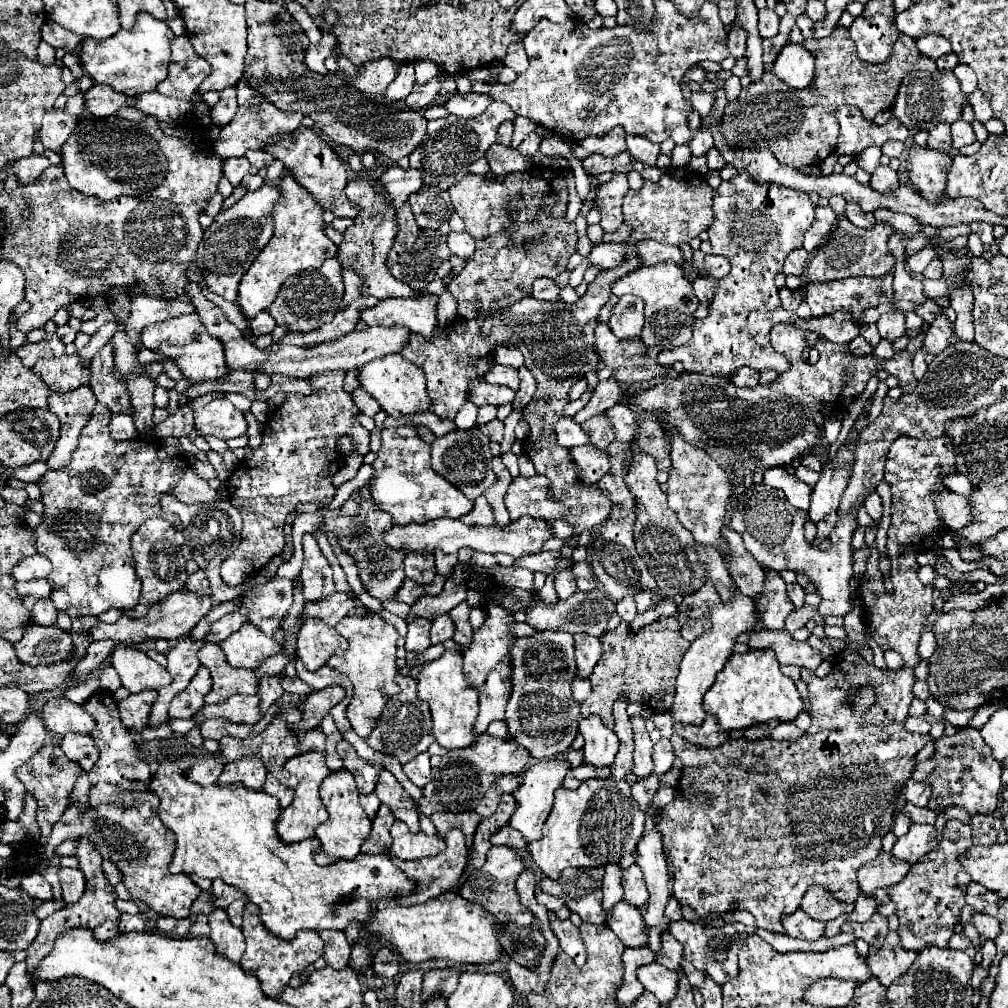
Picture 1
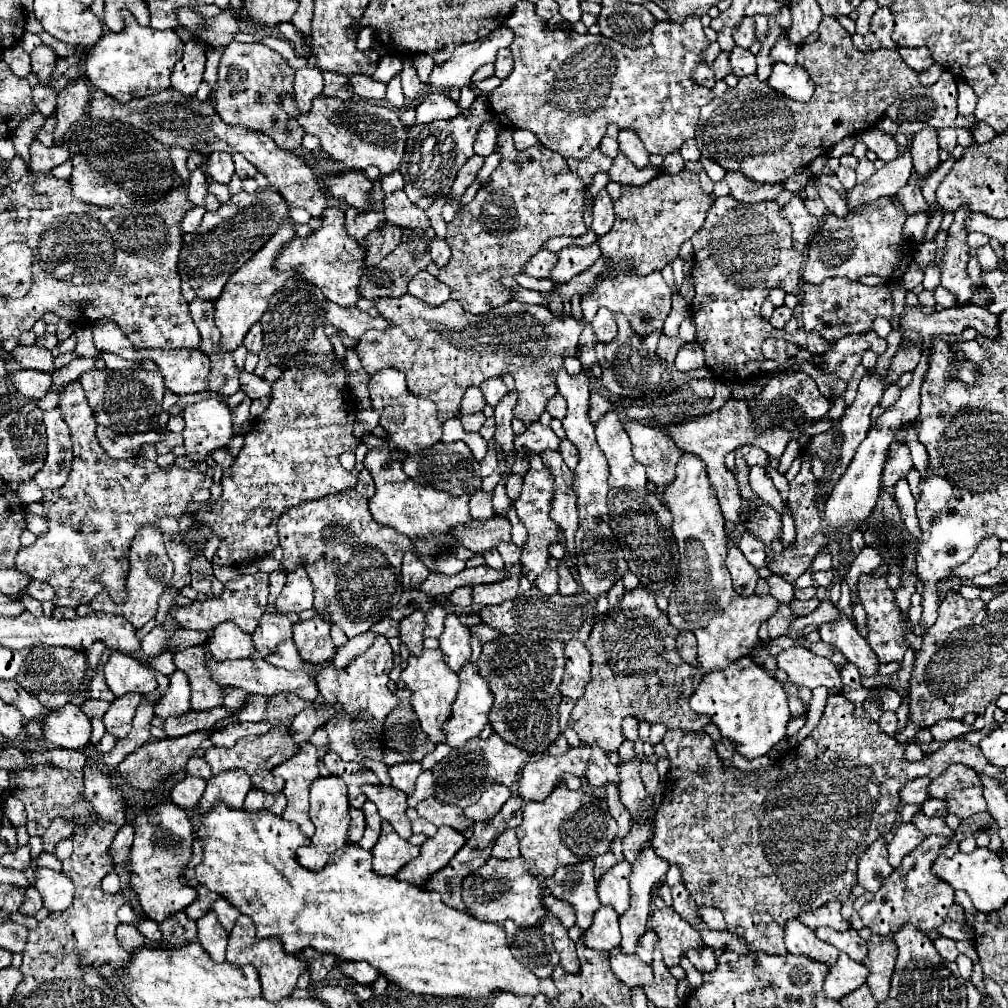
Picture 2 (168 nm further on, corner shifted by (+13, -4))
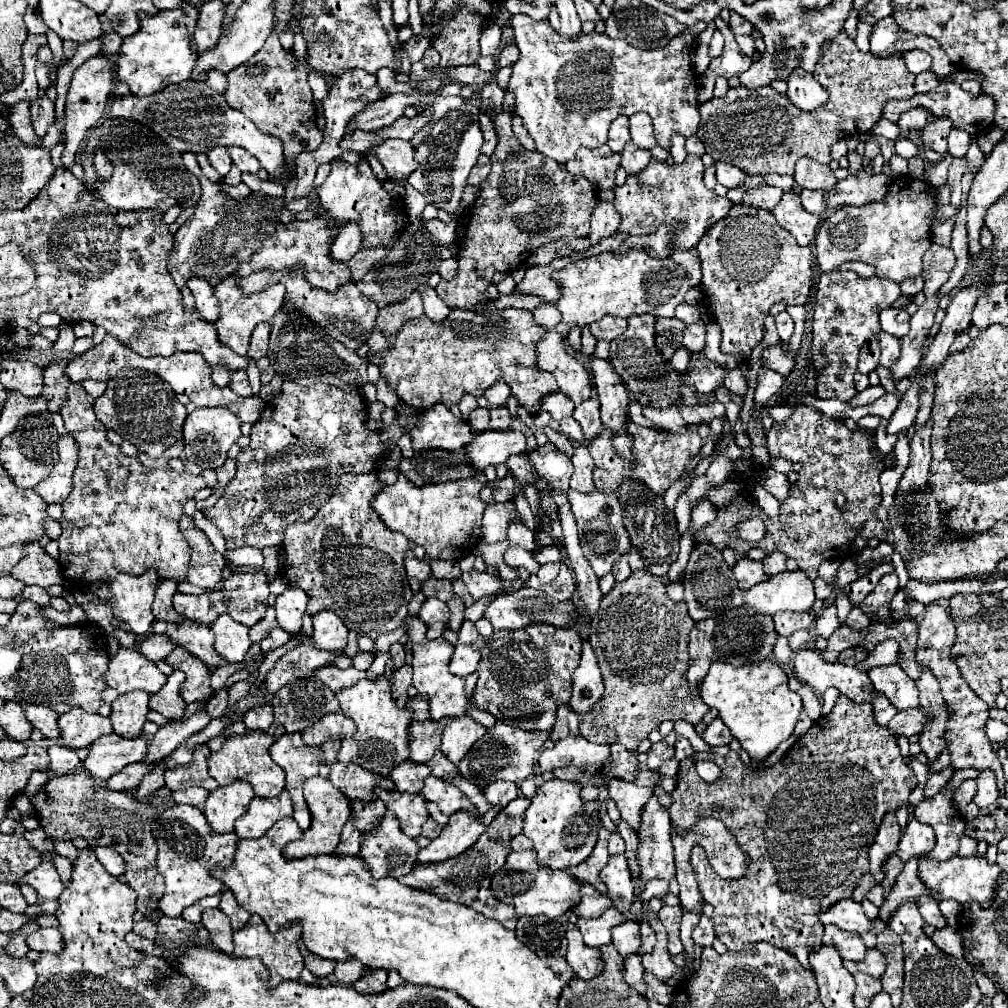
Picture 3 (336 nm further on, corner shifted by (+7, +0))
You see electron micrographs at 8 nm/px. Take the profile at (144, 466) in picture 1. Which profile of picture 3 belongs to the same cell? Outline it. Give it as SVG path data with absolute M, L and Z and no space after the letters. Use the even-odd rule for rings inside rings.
M71 383L67 389L67 403L59 411L63 415L67 431L79 445L79 465L73 473L73 491L63 501L61 527L63 533L59 543L59 565L65 579L72 583L109 583L117 573L143 575L149 567L165 571L165 577L175 581L187 579L191 561L191 547L179 531L179 517L183 515L183 501L191 499L195 491L207 487L203 477L189 473L177 473L171 467L147 469L135 457L121 453L119 445L113 445L105 437L105 425L101 425L93 413L93 397L83 389L81 383Z

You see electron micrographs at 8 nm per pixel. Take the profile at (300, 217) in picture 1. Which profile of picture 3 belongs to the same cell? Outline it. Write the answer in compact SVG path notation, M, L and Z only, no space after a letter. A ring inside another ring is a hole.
M237 273L229 275L225 281L221 281L215 287L215 297L219 301L219 319L215 323L215 329L217 329L217 337L223 345L227 345L237 355L245 355L255 325L269 321L281 309L283 299L285 299L285 287L281 283L275 283L275 285L269 285L267 289L263 289L261 293L243 295L243 289L239 287L237 277L239 277Z

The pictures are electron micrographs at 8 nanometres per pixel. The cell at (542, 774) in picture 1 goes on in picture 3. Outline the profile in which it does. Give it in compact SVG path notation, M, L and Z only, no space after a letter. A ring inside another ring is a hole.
M569 735L561 741L555 743L553 749L545 749L539 757L539 769L541 773L545 771L555 771L557 767L583 767L583 765L595 765L603 763L611 757L611 751L607 745L597 745L587 741L581 735Z

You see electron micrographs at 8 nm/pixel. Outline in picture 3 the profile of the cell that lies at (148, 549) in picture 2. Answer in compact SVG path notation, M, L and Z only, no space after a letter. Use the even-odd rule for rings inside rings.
M147 569L143 575L119 573L119 577L109 583L111 597L107 599L107 605L113 609L113 617L129 623L131 631L137 635L147 635L155 621L151 603L157 581L159 573L155 569Z

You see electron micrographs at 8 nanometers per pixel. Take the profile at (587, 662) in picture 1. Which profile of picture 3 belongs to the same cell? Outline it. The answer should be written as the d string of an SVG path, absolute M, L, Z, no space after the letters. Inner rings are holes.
M583 641L581 661L573 673L569 705L573 707L575 713L581 713L581 711L587 711L595 701L599 701L601 695L603 695L603 679L597 665L597 657L589 641Z

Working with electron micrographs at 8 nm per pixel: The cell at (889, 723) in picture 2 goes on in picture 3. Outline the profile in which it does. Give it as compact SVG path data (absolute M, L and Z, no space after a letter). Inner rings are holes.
M803 649L803 651L797 651L797 653L795 653L793 671L795 671L795 677L797 677L799 681L803 681L805 685L809 685L815 693L817 693L817 691L823 693L827 687L835 687L835 689L839 689L845 697L849 697L849 699L855 701L855 703L865 703L865 701L873 703L875 719L877 719L879 725L887 725L887 723L897 715L895 705L891 705L891 703L887 701L887 697L883 697L883 693L875 693L875 691L873 691L873 685L871 685L871 681L869 681L869 677L867 677L865 671L857 671L855 667L843 665L843 663L839 663L839 661L829 663L829 661L825 661L823 657L819 657L817 651L811 651L811 649Z

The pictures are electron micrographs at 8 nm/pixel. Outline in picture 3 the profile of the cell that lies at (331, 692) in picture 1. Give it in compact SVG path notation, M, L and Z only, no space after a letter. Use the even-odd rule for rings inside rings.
M343 713L323 715L315 725L309 725L301 731L303 741L307 745L315 745L315 747L325 743L329 737L343 739L343 737L349 737L351 733L355 733L355 721L351 721Z

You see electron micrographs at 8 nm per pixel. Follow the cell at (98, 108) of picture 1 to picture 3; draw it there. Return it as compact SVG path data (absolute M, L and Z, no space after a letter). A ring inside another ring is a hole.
M185 79L151 97L141 97L141 99L133 97L131 93L115 93L109 103L109 115L135 119L147 125L149 129L159 133L167 141L167 145L171 145L171 149L177 149L181 153L191 151L199 155L199 153L207 153L209 145L211 147L237 145L247 149L253 157L257 157L261 167L271 177L283 177L291 171L291 167L285 163L283 143L277 137L259 131L251 119L247 119L243 113L227 105L223 93L209 89L203 81Z

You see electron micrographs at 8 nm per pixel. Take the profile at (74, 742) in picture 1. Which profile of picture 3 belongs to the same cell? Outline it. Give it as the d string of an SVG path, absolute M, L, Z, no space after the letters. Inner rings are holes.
M51 745L47 751L49 751L49 759L51 759L51 771L55 771L55 773L69 773L81 763L75 749Z

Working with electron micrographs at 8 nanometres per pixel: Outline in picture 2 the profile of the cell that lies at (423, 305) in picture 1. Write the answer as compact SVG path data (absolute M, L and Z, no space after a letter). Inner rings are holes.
M327 301L323 305L323 313L325 313L325 321L331 323L333 327L341 329L343 333L347 333L351 339L359 341L361 335L369 329L385 329L389 327L389 323L379 315L379 317L369 317L365 311L357 309L357 307L339 307L331 301Z

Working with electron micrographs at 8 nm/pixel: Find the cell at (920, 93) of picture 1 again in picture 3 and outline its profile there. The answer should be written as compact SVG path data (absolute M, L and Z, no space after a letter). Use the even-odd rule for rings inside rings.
M943 81L935 91L919 93L919 95L907 99L907 101L889 101L889 103L885 105L883 117L891 119L891 121L897 121L897 117L899 117L901 113L905 113L905 111L909 111L909 109L917 109L917 107L929 111L929 113L935 115L935 117L947 117L947 119L953 121L953 125L955 125L957 129L963 129L963 131L975 135L975 133L987 131L987 129L993 125L993 107L995 107L995 101L993 101L991 97L985 97L983 93L981 93L979 97L973 97L973 95L969 95L967 91L963 91L961 85L955 83L955 81Z

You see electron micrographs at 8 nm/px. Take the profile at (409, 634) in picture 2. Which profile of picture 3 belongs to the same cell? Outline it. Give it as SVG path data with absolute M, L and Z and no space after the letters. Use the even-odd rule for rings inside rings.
M427 599L419 611L419 619L427 625L427 639L437 639L447 623L447 605L439 599Z

